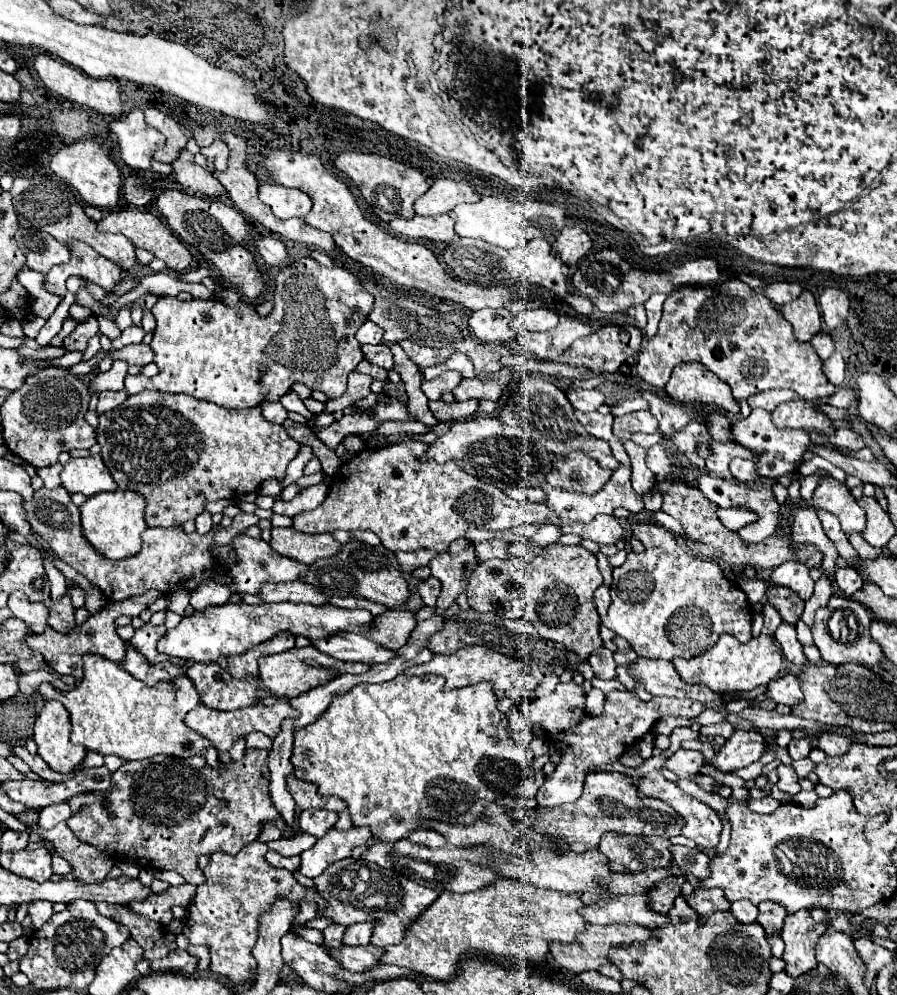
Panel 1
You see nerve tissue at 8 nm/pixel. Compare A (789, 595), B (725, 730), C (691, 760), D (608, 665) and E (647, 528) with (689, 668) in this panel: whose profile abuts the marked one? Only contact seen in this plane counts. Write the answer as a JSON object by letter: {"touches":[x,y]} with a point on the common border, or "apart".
{"A":{"touches":[772,605]},"B":"apart","C":"apart","D":"apart","E":{"touches":[713,645]}}

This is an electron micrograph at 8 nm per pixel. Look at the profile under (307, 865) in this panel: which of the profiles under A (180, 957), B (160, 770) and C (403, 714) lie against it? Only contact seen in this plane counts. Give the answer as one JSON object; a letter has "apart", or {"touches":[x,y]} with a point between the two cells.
{"A":"apart","B":"apart","C":{"touches":[368,828]}}

